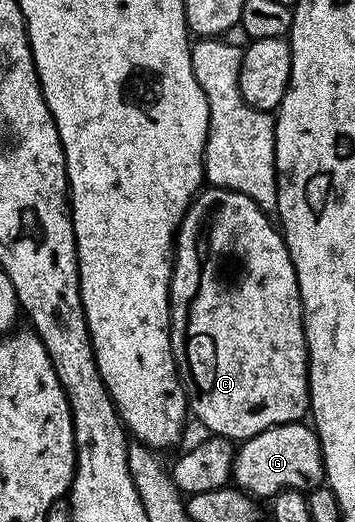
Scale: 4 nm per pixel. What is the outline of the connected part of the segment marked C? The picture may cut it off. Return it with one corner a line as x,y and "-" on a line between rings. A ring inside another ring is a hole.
206,187
193,197
189,208
185,212
185,217
181,219
181,227
177,229
177,239
175,241
175,251
173,254
173,273
171,274
171,282
169,283
169,337
171,338
171,346
173,347
173,357
177,363
177,374
181,378
181,385
185,387
185,398
187,408
190,413
197,415
197,420
214,436
224,436
225,439
234,442
244,442
255,434
259,434
268,428
274,428
280,424
296,424
306,419
309,407
309,351
305,345
305,318
301,314
301,291
299,290
299,282
295,274
295,266
291,262
291,254
285,245
285,237
281,235
278,225
271,221
270,213
263,211
259,206
255,206
255,202
251,202
251,198
247,198
247,194
239,194
235,190
227,190
226,188

